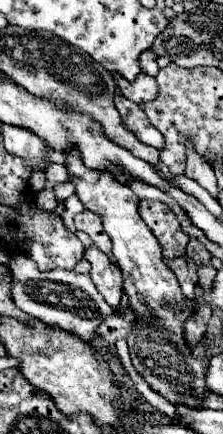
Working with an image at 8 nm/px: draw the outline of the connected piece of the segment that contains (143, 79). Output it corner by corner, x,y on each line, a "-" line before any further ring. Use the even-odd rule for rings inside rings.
118,72
114,74
114,82
118,84
120,92
128,98
128,100
134,100
136,104
144,104
152,98
156,98
158,94
158,86
156,86
156,80
148,74
138,74
134,82
128,82
124,76
118,76

